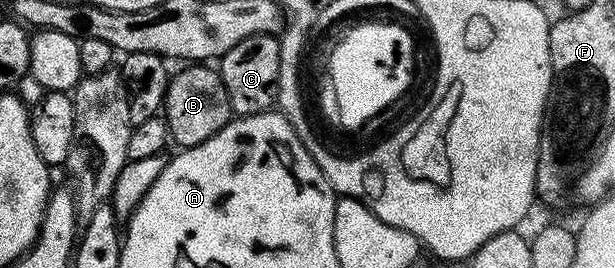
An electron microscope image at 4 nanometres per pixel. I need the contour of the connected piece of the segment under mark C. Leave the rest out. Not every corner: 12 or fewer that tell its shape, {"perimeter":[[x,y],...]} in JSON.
{"perimeter":[[254,35],[218,60],[236,116],[276,106],[280,40]]}

